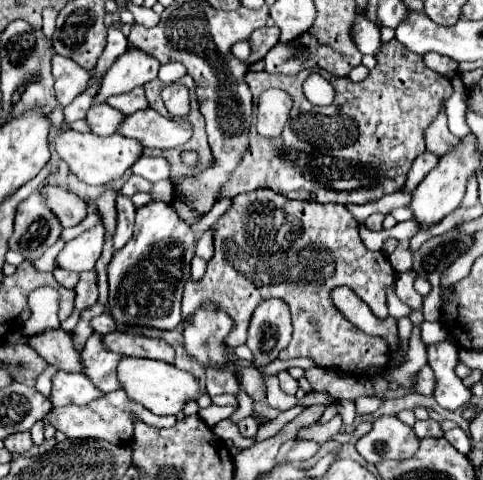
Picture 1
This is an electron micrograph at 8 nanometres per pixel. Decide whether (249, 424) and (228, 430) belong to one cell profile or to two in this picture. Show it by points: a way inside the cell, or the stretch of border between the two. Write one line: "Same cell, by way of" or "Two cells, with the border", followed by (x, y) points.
Two cells, with the border (237, 424), (239, 427), (239, 431), (241, 432), (241, 435), (244, 438), (254, 438)

